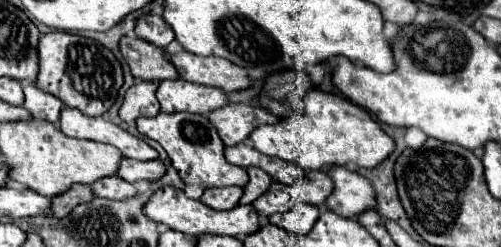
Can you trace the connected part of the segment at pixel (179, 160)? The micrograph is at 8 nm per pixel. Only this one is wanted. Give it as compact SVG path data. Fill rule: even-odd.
M158 113L156 117L140 117L136 121L138 131L158 141L164 151L168 153L172 165L180 173L182 181L186 185L202 185L202 187L226 187L226 185L238 185L246 187L248 173L242 167L230 165L224 159L224 143L216 131L216 127L208 121L206 115L194 115L194 113Z

